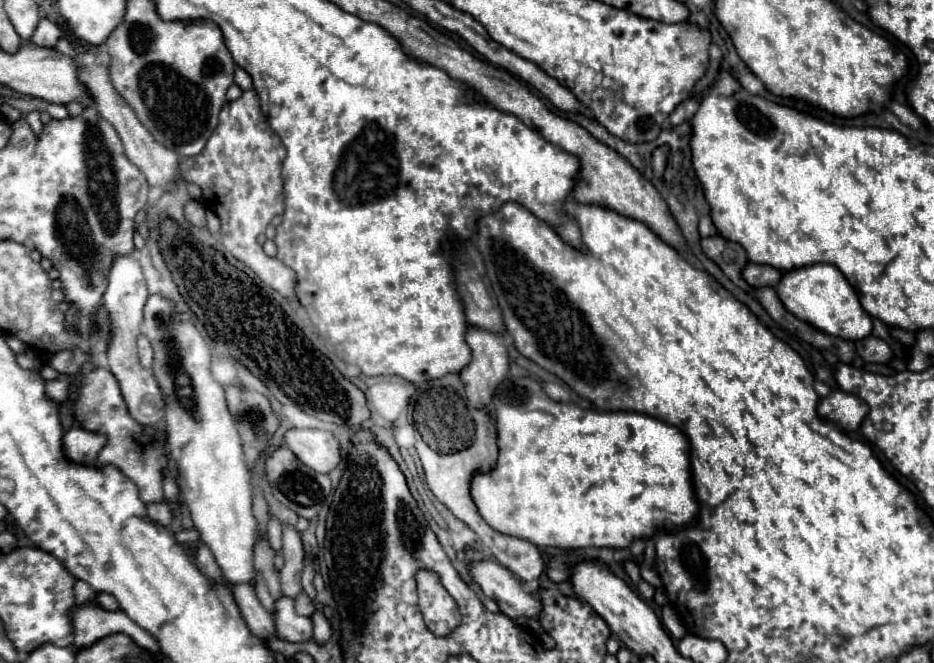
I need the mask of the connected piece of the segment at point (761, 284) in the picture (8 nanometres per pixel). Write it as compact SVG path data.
M748 264L742 272L744 280L752 286L752 288L766 288L766 286L776 286L778 280L782 278L782 272L772 268L772 266L760 266L760 264Z

